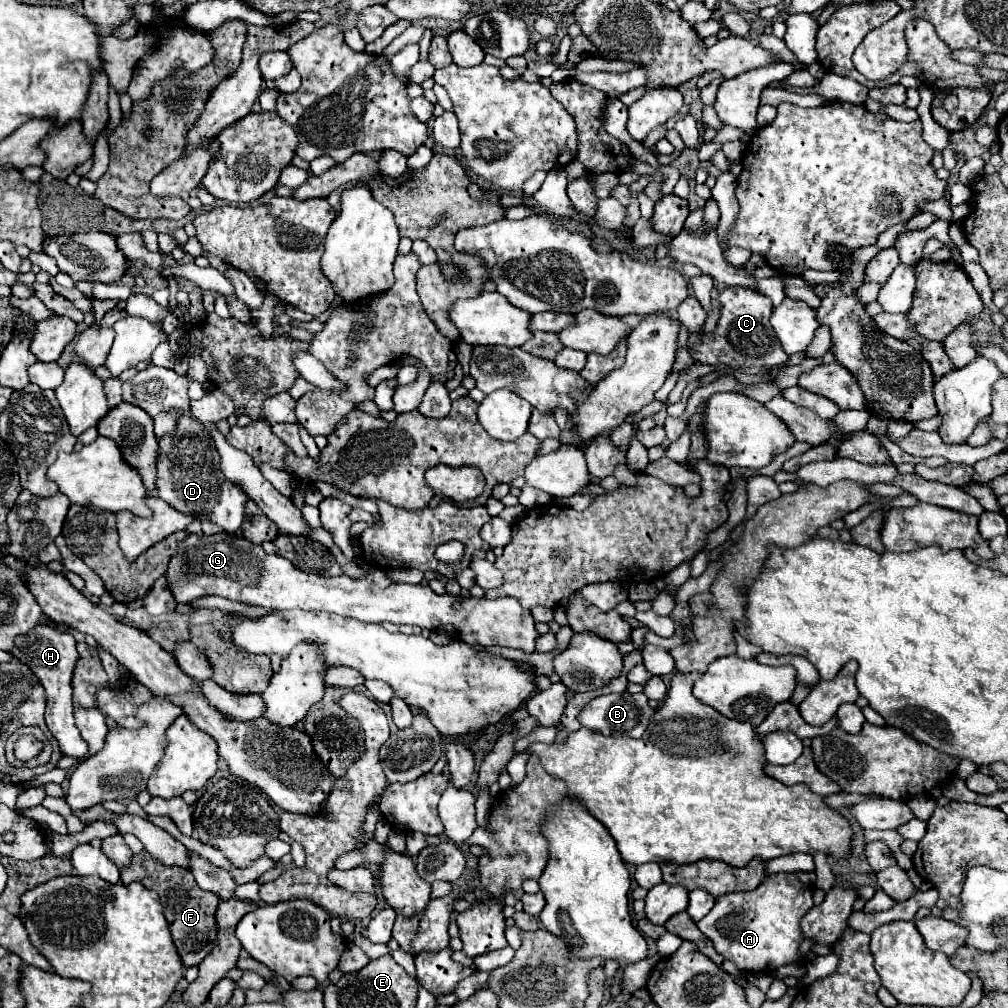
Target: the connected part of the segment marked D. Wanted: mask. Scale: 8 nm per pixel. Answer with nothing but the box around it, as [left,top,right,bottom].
[156,420,248,534]

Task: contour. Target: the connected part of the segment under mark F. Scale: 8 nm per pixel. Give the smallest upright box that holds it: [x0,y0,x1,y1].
[120,850,220,966]

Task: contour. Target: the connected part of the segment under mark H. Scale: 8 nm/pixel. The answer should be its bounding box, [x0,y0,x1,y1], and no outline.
[12,628,88,760]

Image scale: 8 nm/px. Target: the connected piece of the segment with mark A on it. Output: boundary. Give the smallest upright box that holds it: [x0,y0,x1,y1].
[698,874,814,974]

